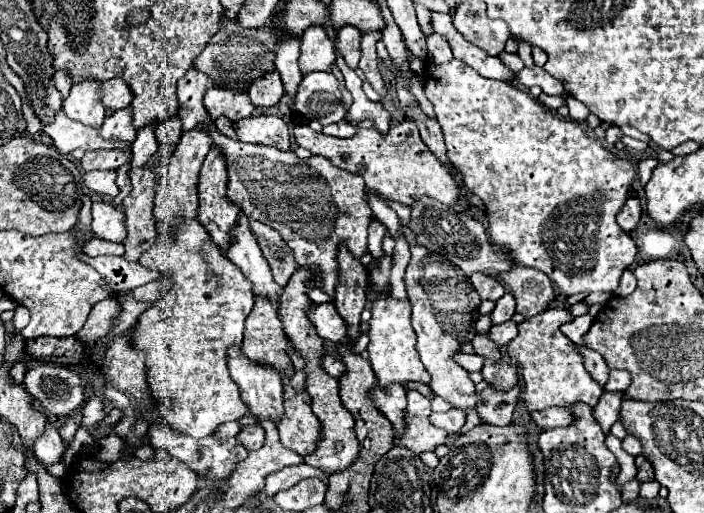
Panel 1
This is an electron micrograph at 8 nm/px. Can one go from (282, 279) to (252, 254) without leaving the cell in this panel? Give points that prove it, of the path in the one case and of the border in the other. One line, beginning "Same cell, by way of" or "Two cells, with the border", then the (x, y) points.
Two cells, with the border (251, 220), (252, 233), (256, 236), (266, 261), (270, 264), (274, 281), (282, 289)

